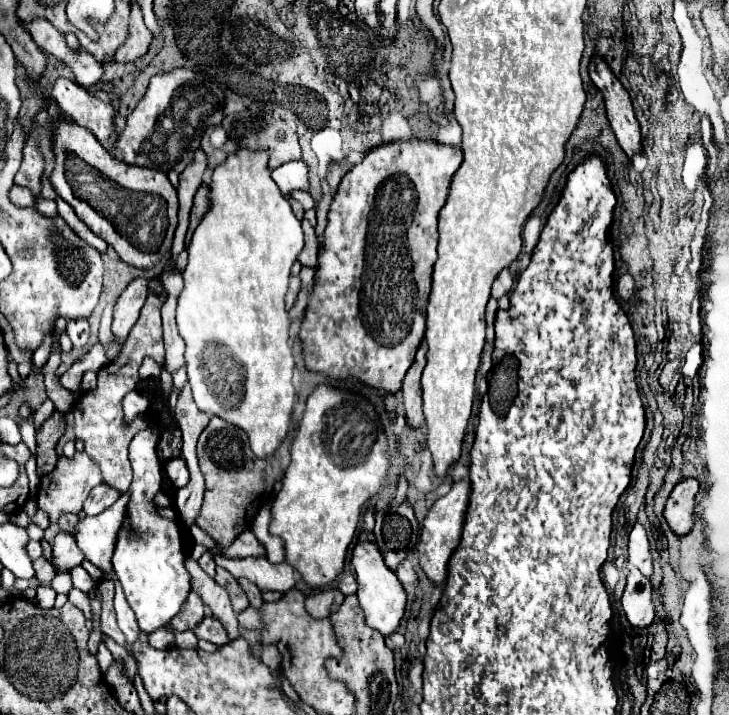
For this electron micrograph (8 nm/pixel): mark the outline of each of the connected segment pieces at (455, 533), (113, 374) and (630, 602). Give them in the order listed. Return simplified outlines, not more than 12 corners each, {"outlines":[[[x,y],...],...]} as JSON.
{"outlines":[[[452,483],[430,507],[420,565],[436,585],[460,543],[470,483]],[[148,295],[120,357],[72,409],[74,435],[104,481],[128,491],[122,397],[146,355],[164,363],[160,307]],[[630,569],[622,609],[634,627],[654,621],[652,581]]]}

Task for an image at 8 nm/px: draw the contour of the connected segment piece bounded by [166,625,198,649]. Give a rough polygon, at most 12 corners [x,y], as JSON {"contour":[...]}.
{"contour":[[172,625],[166,629],[176,637],[176,647],[196,647],[194,631],[178,631]]}

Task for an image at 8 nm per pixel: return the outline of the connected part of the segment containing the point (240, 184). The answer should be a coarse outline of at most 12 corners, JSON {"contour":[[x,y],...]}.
{"contour":[[240,149],[210,175],[176,323],[200,411],[288,437],[300,221]]}

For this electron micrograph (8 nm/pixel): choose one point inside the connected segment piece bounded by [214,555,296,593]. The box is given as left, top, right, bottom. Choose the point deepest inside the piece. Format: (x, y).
(268, 577)

